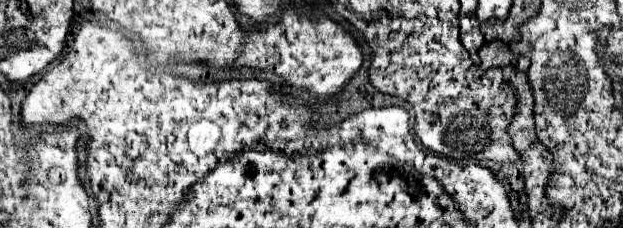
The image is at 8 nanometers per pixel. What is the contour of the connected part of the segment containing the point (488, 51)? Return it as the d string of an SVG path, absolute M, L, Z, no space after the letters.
M492 41L486 43L480 49L480 59L482 59L482 69L490 69L490 67L516 67L518 71L528 71L530 61L526 57L514 57L506 45L502 45L502 41Z

